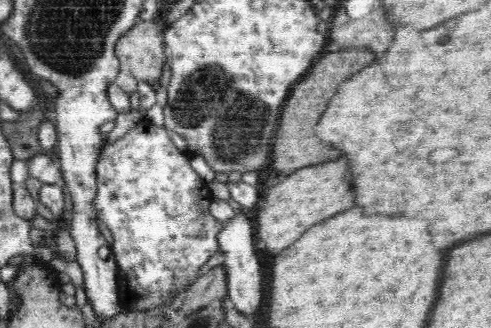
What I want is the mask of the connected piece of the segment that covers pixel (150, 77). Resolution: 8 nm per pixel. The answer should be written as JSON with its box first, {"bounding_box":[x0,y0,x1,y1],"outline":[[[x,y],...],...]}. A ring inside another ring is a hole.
{"bounding_box":[115,17,168,84],"outline":[[[163,17],[151,21],[139,19],[130,31],[117,41],[115,53],[138,81],[153,84],[163,73],[166,61],[164,33],[168,25]]]}

